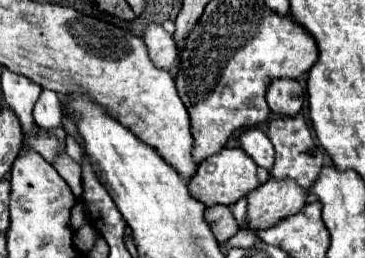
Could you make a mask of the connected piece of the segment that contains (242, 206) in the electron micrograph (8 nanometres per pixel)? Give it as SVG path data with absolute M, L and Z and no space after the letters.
M239 200L239 202L235 202L235 204L233 204L233 208L231 208L231 212L233 212L233 216L235 216L235 220L237 220L239 228L243 230L243 228L247 226L247 222L245 222L245 212L247 212L247 202L245 202L245 200Z

